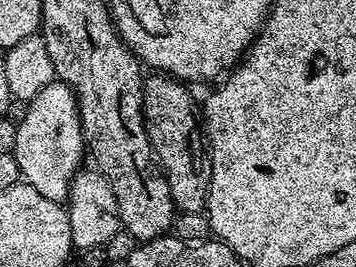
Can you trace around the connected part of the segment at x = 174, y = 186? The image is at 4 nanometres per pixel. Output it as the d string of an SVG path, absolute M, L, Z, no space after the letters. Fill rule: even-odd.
M151 73L143 80L143 117L151 150L167 179L169 193L179 213L207 210L211 164L205 150L205 135L197 118L197 103L188 84L162 73Z

